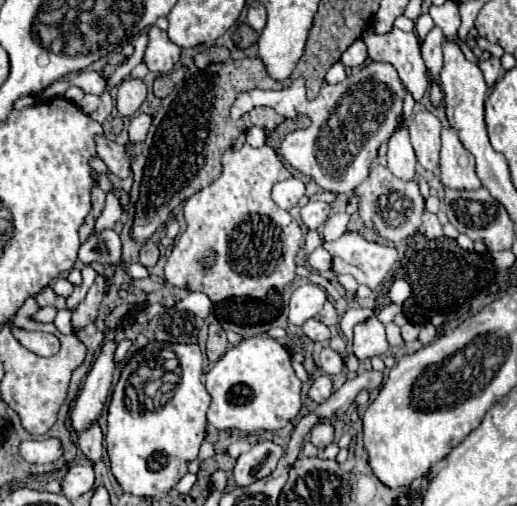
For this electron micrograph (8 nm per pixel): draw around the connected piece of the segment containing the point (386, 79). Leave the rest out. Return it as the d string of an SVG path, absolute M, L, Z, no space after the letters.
M371 61L361 71L349 75L343 83L323 83L315 99L307 99L303 93L303 81L293 79L283 89L249 89L243 91L231 105L231 117L239 119L255 105L267 105L283 117L309 117L311 125L291 131L281 143L283 159L313 177L323 191L351 193L369 175L371 163L377 159L377 151L383 141L391 137L397 125L397 117L403 109L403 85L391 63Z

